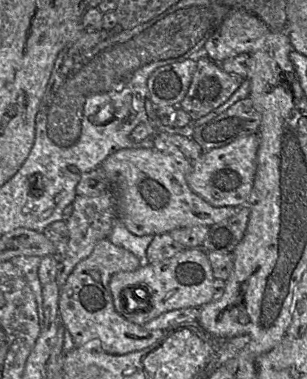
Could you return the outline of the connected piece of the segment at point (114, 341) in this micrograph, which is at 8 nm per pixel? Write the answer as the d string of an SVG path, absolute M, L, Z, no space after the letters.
M108 238L101 240L86 259L79 262L59 289L58 317L66 331L72 336L76 347L99 350L112 355L125 355L140 351L157 342L165 330L147 330L126 320L116 309L109 283L112 276L119 272L130 272L142 266L141 261L128 250L115 246Z

